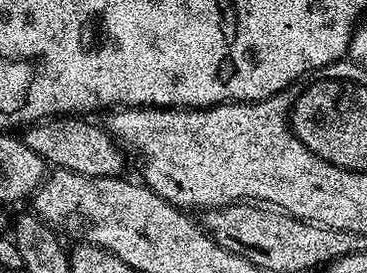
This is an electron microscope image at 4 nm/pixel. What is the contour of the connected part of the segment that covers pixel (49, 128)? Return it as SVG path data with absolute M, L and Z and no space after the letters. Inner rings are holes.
M59 115L31 123L21 132L20 138L32 153L46 160L51 168L80 173L84 177L101 175L121 176L126 167L127 152L109 131L89 123L89 118L73 115Z

